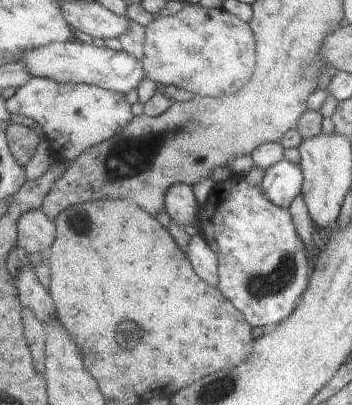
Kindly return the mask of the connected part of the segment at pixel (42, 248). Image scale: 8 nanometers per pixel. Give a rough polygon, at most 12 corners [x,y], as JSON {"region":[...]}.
{"region":[[43,211],[19,220],[19,249],[49,254],[57,223]]}

